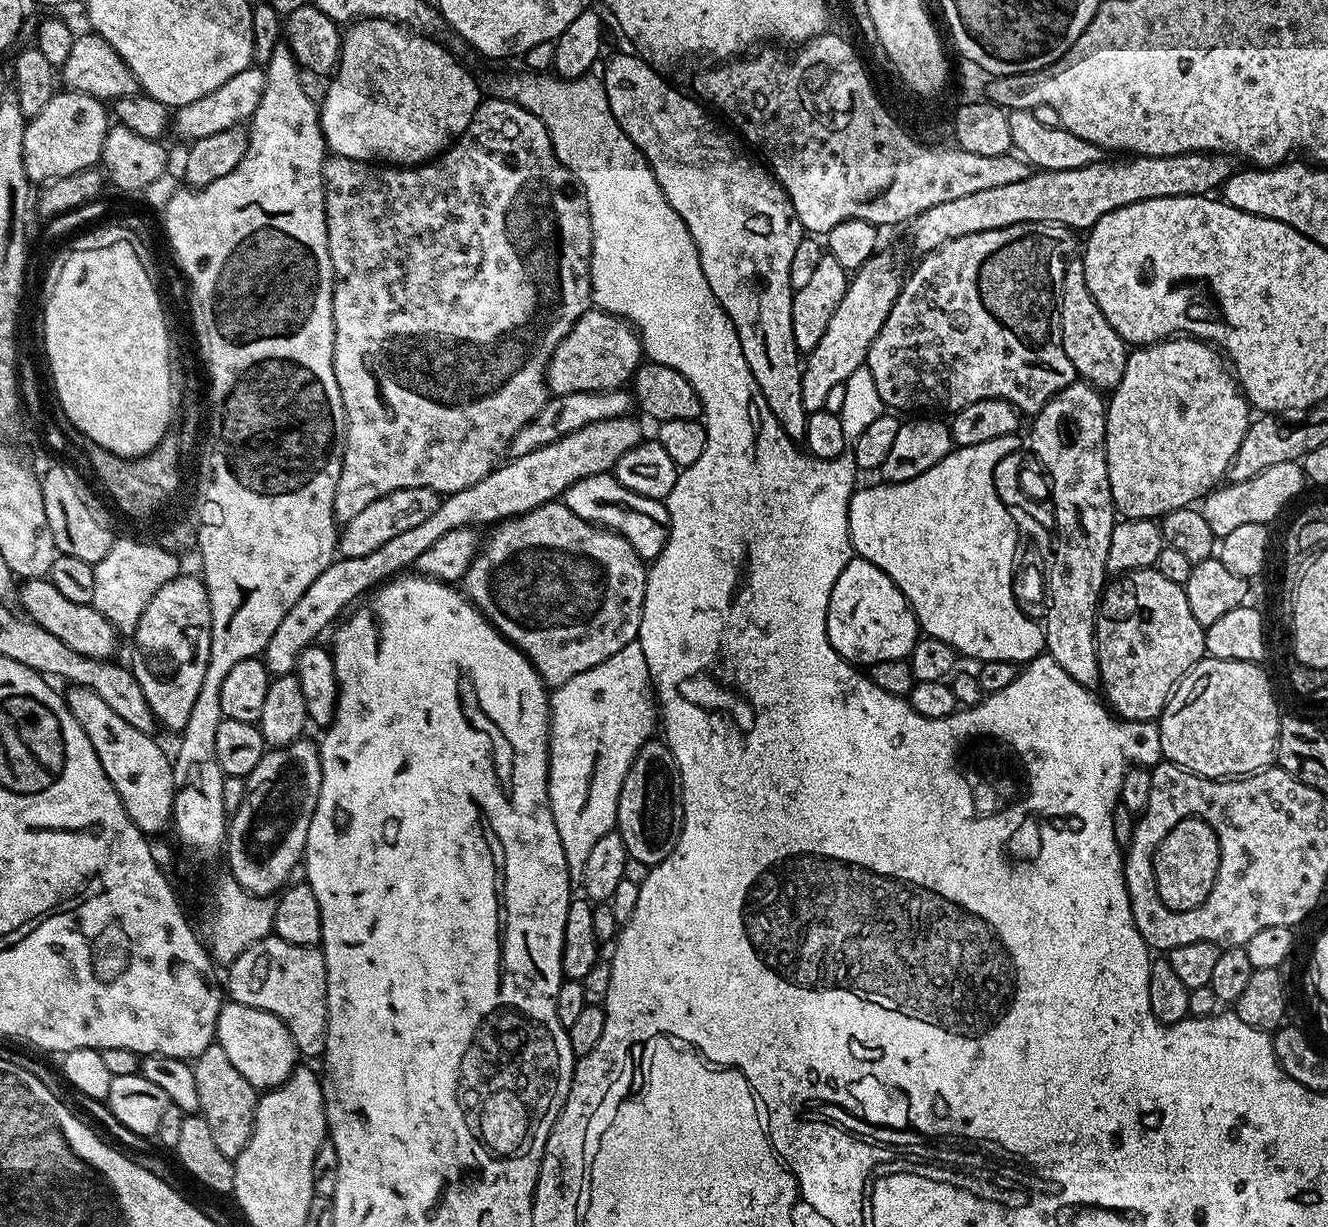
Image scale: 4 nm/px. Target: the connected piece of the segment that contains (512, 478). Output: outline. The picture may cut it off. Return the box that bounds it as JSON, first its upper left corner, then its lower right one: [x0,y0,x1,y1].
[262,415,642,677]

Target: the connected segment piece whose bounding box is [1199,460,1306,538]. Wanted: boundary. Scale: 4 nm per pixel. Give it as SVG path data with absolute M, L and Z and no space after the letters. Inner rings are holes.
M1297 461L1278 462L1267 470L1262 470L1262 474L1254 474L1254 478L1246 482L1228 482L1213 488L1204 497L1199 510L1206 518L1210 530L1214 530L1218 538L1222 538L1236 527L1247 526L1250 522L1271 525L1272 519L1303 490L1304 484L1306 485L1304 470Z

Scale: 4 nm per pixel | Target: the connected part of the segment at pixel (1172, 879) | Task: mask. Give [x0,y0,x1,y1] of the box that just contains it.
[1152,817,1220,913]

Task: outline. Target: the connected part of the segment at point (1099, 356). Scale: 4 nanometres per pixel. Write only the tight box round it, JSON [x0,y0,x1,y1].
[1060,258,1129,394]

